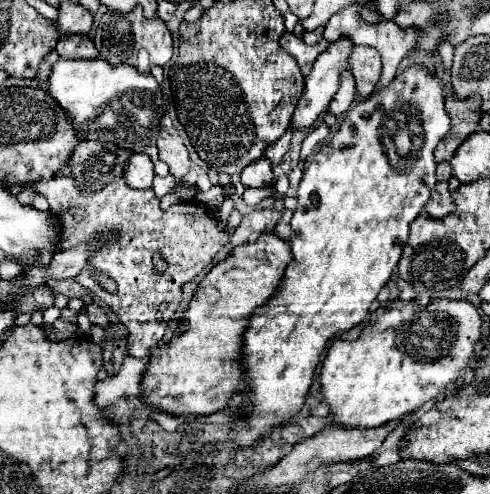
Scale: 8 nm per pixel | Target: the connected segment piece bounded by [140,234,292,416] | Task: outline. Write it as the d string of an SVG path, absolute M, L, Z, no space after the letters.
M262 234L258 240L242 244L232 250L232 254L218 262L198 284L186 312L180 318L178 328L174 330L174 336L170 342L162 344L160 350L152 352L148 360L148 368L142 376L142 392L140 398L150 410L166 412L166 414L194 414L194 416L206 416L224 410L234 396L244 388L242 380L242 368L240 368L240 350L242 350L242 332L246 328L246 318L250 314L266 304L274 290L280 284L280 278L284 274L284 268L292 260L290 246L278 238L276 234Z

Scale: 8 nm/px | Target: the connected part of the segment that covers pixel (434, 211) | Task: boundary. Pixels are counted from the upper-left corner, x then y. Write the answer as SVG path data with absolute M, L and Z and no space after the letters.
M438 182L438 184L432 188L432 196L430 196L430 200L426 202L424 210L426 210L432 218L442 218L442 216L448 216L450 212L454 212L454 200L452 200L452 196L450 196L448 182Z

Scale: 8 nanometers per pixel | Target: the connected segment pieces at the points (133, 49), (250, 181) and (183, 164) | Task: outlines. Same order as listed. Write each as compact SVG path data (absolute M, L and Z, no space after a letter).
M136 6L130 14L120 12L106 12L100 18L98 28L92 34L94 46L100 52L100 58L110 64L130 64L138 68L138 72L146 74L152 66L166 66L172 58L172 36L166 24L160 18L144 18L142 8Z
M260 158L254 164L248 164L242 174L240 174L240 182L244 188L264 188L272 184L272 168L270 168L270 160Z
M164 116L160 122L158 154L160 154L160 160L170 166L170 174L176 180L182 180L186 176L188 166L190 166L188 150L186 150L182 138L178 138L178 130L174 128L174 124L168 116Z

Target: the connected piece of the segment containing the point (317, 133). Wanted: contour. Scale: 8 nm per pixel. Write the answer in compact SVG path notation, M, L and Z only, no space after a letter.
M320 124L317 128L311 129L305 137L301 152L300 159L305 160L313 152L312 146L318 146L319 143L323 142L329 135L329 127L326 124Z

